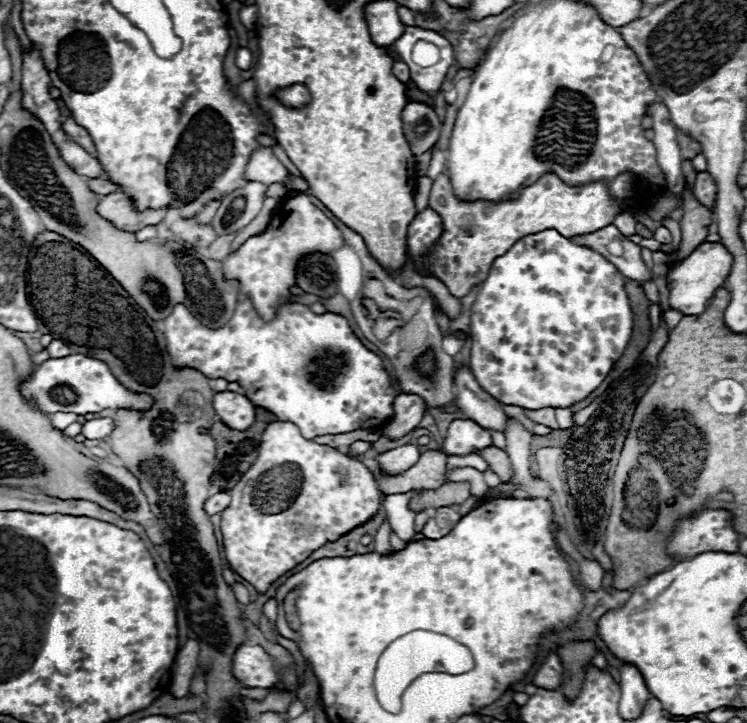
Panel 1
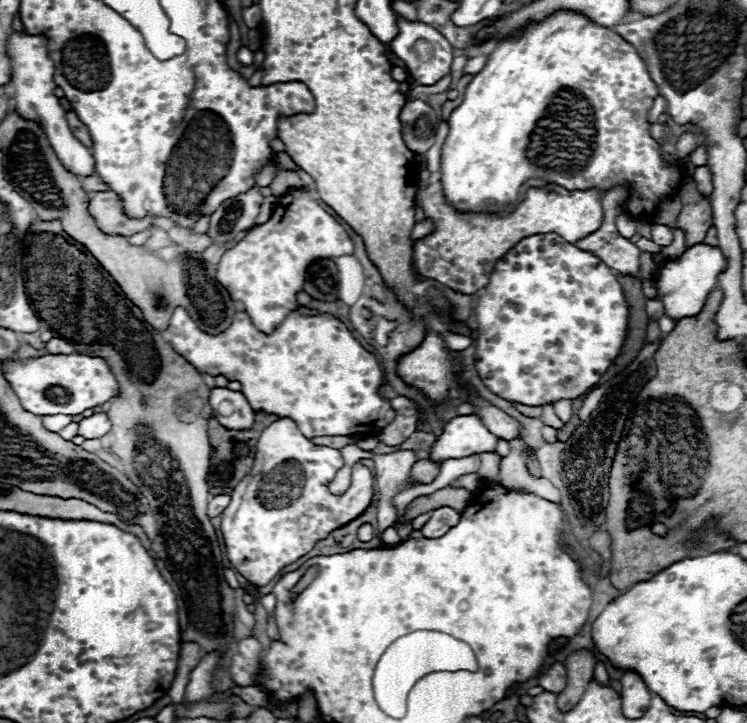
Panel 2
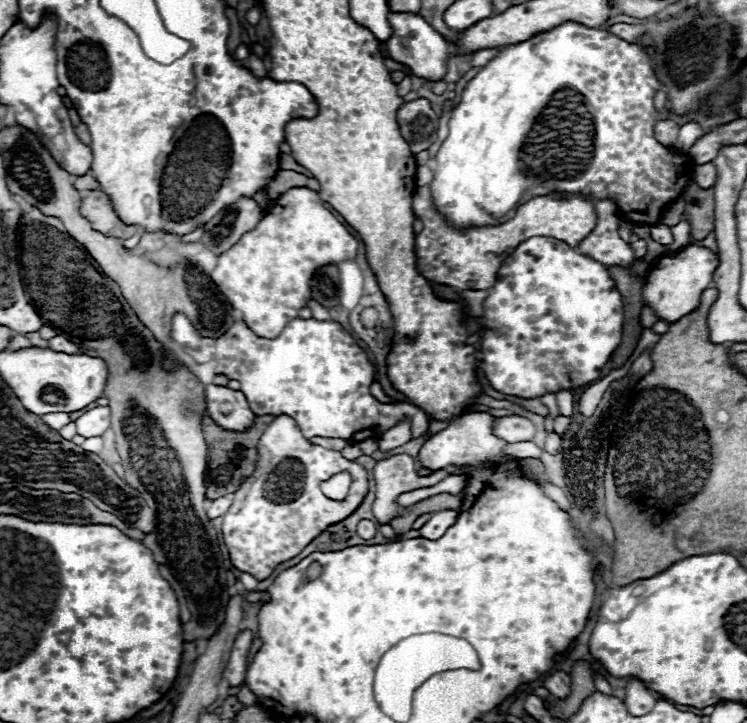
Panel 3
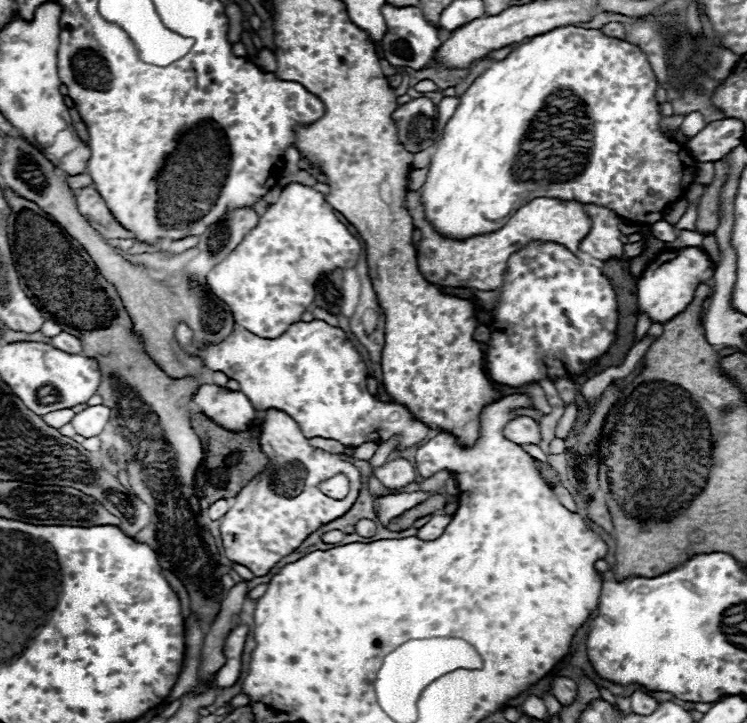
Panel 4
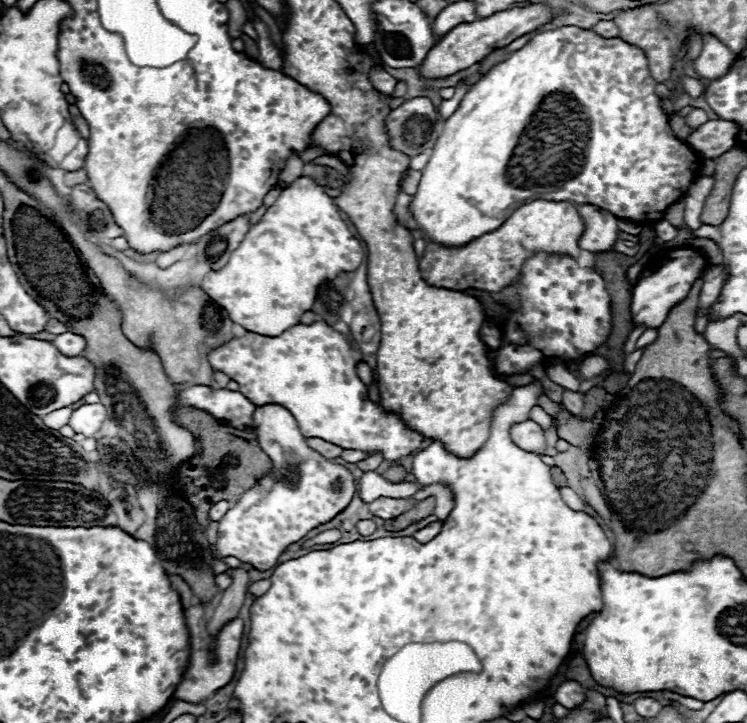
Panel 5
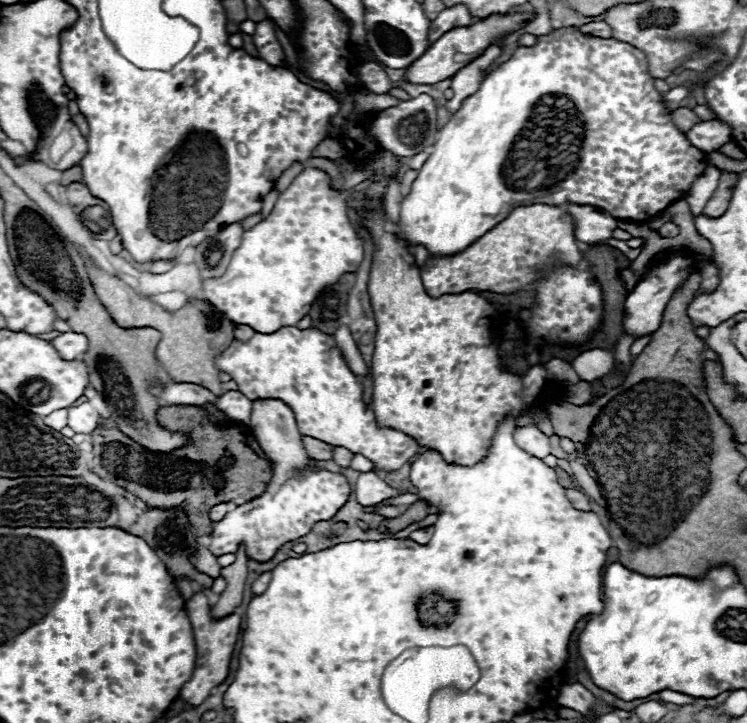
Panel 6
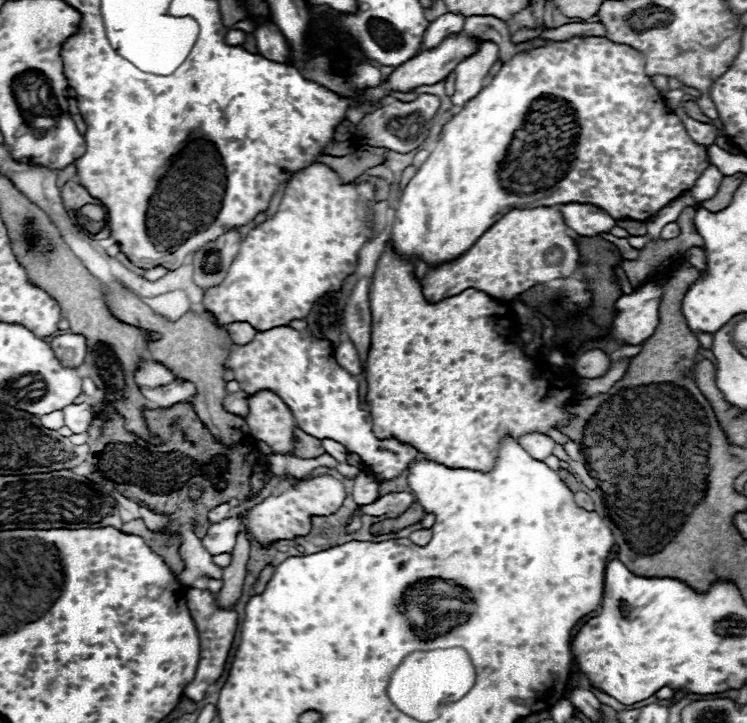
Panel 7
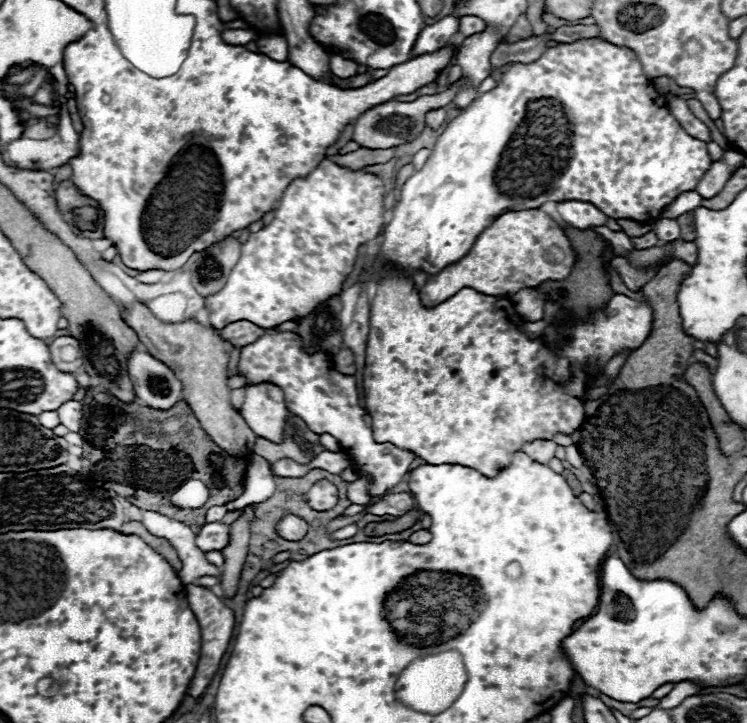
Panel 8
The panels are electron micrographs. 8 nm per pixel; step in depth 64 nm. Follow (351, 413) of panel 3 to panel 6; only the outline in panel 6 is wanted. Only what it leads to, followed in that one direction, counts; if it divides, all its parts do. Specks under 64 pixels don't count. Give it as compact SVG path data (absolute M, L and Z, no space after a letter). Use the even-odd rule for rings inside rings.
M286 326L280 328L272 334L260 334L256 332L248 342L238 342L234 340L226 352L222 352L216 360L218 368L222 372L228 372L232 380L236 380L238 390L250 398L278 398L284 404L288 404L296 416L298 430L304 436L314 436L322 442L334 444L334 446L344 446L350 452L362 454L370 462L374 462L376 470L386 470L386 472L396 472L400 470L406 462L410 462L416 454L420 454L420 446L408 438L406 434L398 430L388 430L388 428L378 428L374 412L368 410L368 406L362 402L362 384L358 378L350 372L346 366L340 350L336 348L334 336L326 336L318 330L298 330L296 326Z

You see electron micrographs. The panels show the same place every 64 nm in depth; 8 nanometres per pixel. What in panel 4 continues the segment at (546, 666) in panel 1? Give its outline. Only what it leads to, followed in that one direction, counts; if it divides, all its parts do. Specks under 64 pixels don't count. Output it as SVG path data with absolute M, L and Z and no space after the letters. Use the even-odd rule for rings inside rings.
M560 676L552 684L552 694L564 706L568 706L568 704L572 704L576 700L576 692L578 692L578 684L574 680L570 680L570 678Z

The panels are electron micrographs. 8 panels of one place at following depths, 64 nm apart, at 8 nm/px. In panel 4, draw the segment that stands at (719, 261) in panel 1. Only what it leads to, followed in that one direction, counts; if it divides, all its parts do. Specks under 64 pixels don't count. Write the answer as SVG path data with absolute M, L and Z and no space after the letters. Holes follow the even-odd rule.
M690 246L680 250L670 250L664 254L658 254L642 272L642 278L636 284L636 296L638 296L638 314L646 314L652 322L668 322L672 316L682 312L700 282L710 280L714 274L714 262L708 258L708 254L702 248Z

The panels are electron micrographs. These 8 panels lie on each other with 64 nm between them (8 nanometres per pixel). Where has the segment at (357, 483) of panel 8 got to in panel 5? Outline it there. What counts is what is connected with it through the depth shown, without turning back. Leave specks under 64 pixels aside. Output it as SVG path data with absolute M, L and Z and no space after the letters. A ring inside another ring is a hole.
M364 472L358 481L358 492L364 504L378 498L408 498L418 492L418 484L390 484L376 472Z

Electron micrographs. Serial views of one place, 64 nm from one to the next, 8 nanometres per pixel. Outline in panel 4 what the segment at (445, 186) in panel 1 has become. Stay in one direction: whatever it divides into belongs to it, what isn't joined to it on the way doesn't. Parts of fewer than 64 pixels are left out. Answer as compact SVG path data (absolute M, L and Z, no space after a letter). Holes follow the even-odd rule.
M420 190L406 194L406 208L414 220L414 226L422 232L422 242L418 246L418 268L430 284L452 286L452 288L476 288L476 290L496 290L504 282L504 272L508 268L508 258L530 242L554 242L562 244L566 250L578 250L578 242L590 230L590 218L586 216L584 204L574 200L556 198L534 198L526 206L518 208L516 214L496 232L472 236L466 240L448 240L436 234L436 230L424 220L424 210L420 204Z

